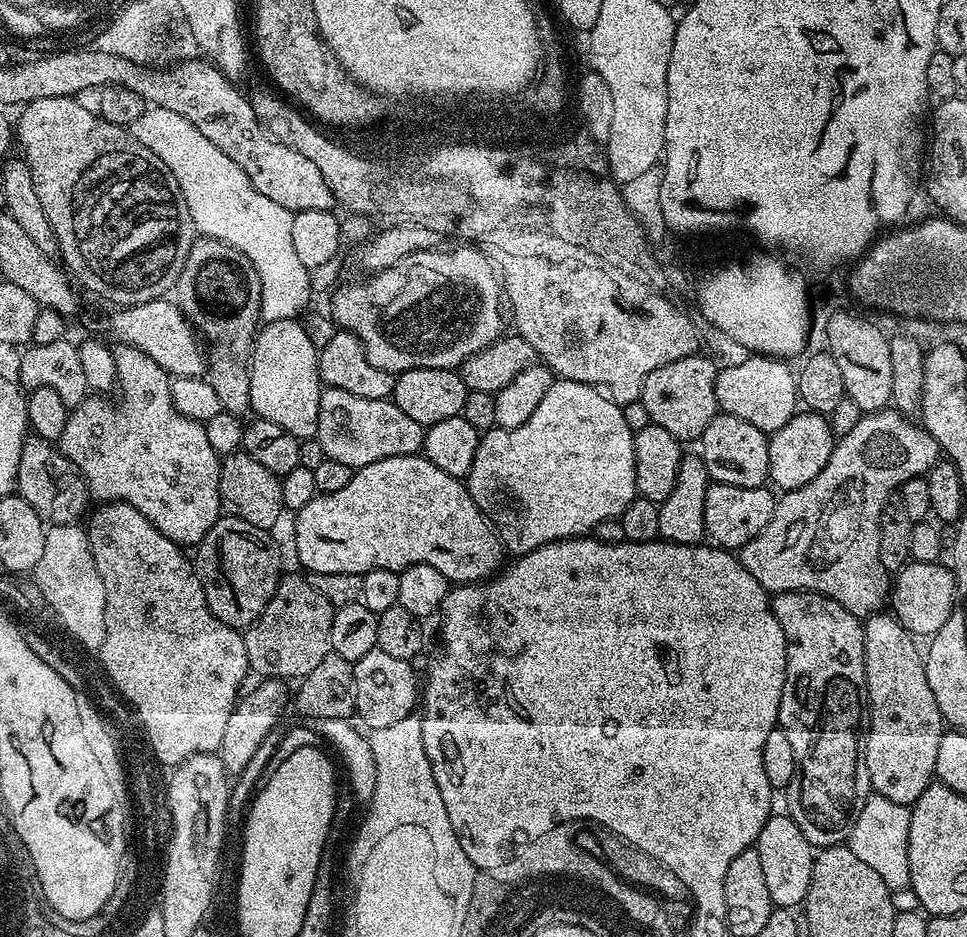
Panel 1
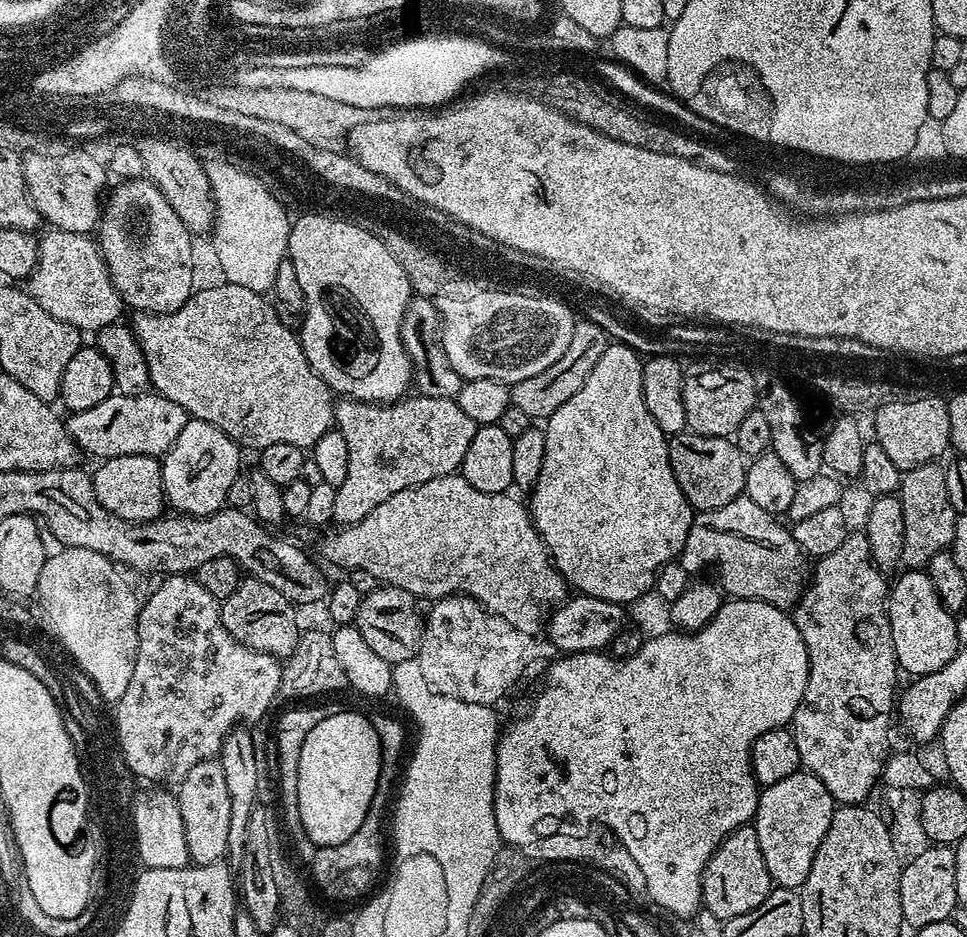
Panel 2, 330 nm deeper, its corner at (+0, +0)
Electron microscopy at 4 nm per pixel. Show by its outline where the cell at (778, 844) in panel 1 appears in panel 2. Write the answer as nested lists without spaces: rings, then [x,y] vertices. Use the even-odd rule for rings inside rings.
[[[807,770],[790,774],[790,778],[782,778],[782,782],[774,782],[761,791],[754,827],[773,885],[799,890],[806,878],[810,878],[814,854],[818,854],[818,846],[822,846],[822,838],[826,838],[826,830],[830,830],[837,807],[830,790],[826,790],[817,776]]]

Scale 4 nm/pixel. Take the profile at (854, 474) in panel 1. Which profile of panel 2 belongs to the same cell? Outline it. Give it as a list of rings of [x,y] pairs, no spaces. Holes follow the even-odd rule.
[[[745,495],[734,498],[734,502],[726,502],[726,506],[718,510],[696,512],[678,563],[690,574],[716,564],[720,575],[718,583],[729,597],[791,609],[806,587],[806,557],[798,542],[794,542],[791,531],[780,522]]]

